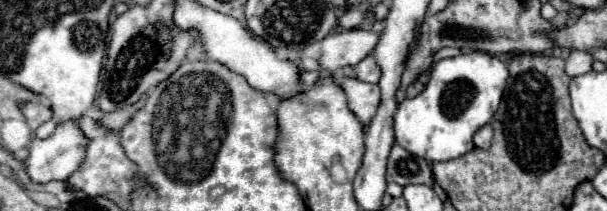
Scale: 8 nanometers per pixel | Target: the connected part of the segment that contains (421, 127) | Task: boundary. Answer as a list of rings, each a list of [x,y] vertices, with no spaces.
[[[471,52],[439,60],[431,70],[431,80],[425,90],[399,104],[393,116],[397,144],[429,164],[447,162],[471,152],[475,148],[473,134],[483,124],[491,122],[501,102],[507,78],[507,64],[499,60],[499,56],[487,52]]]

